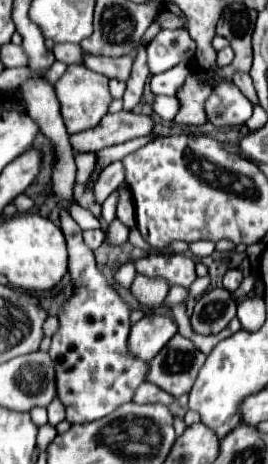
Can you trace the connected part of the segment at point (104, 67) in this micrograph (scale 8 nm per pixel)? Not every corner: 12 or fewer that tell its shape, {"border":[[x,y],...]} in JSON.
{"border":[[85,54],[85,66],[127,82],[133,56],[105,58]]}

